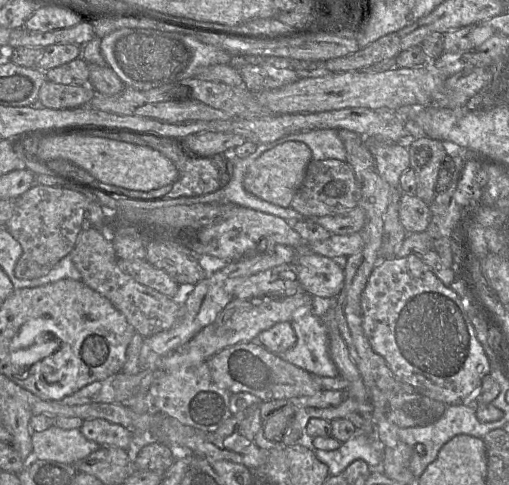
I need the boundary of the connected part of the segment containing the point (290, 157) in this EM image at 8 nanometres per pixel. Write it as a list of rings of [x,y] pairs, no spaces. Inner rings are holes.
[[[287,142],[278,145],[263,153],[251,164],[244,177],[244,188],[266,202],[284,208],[290,207],[311,161],[311,150],[302,142]]]

